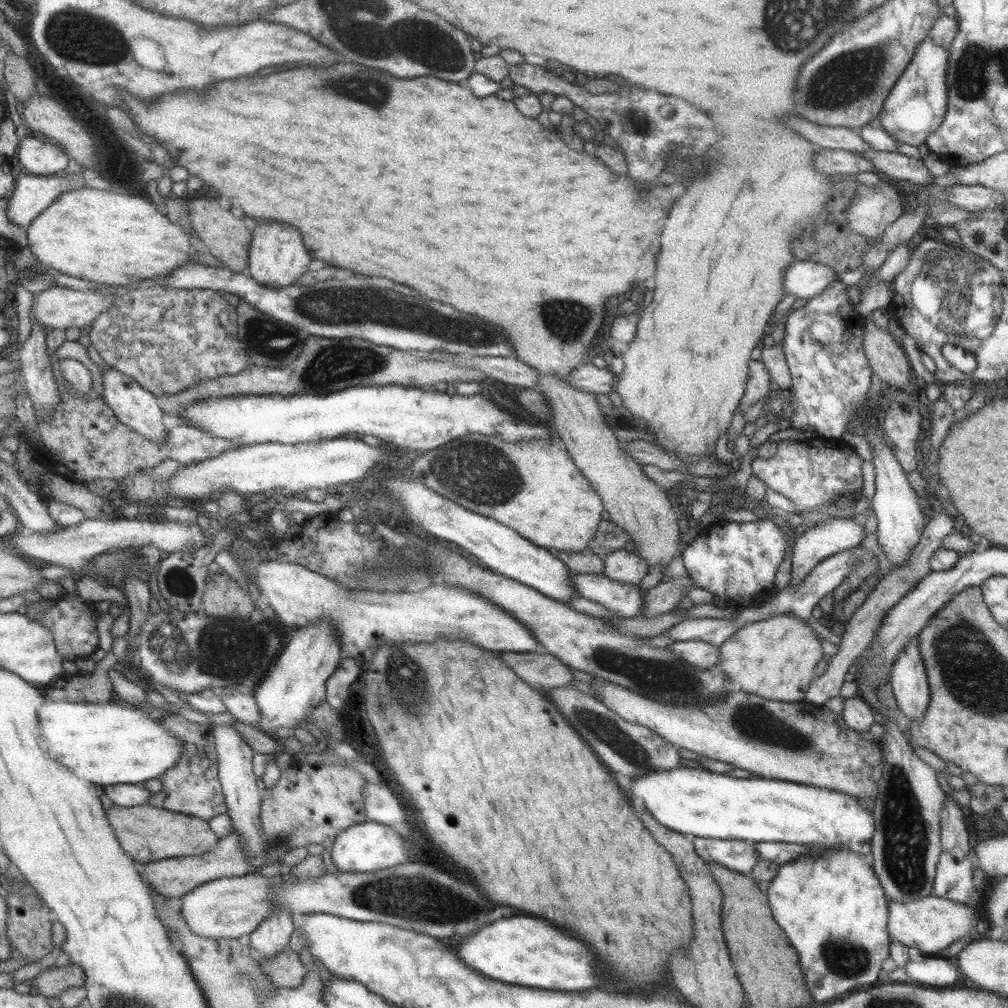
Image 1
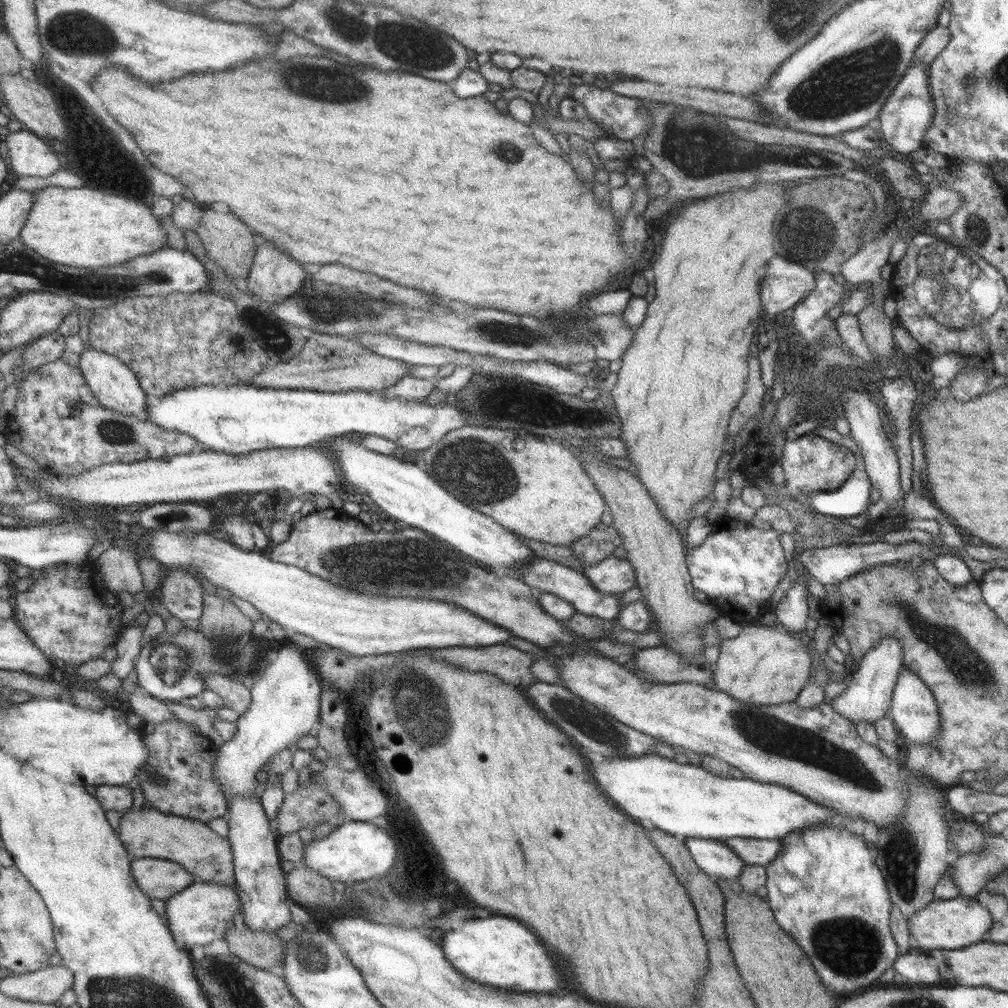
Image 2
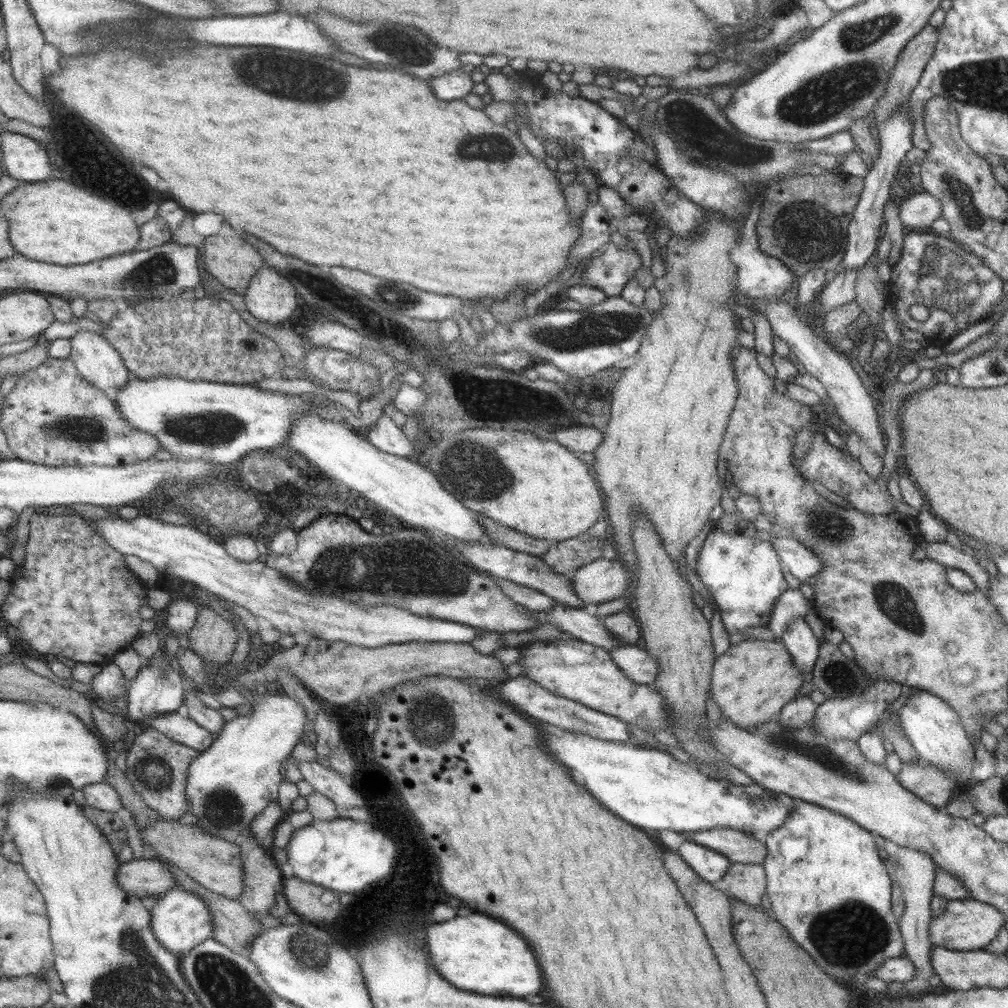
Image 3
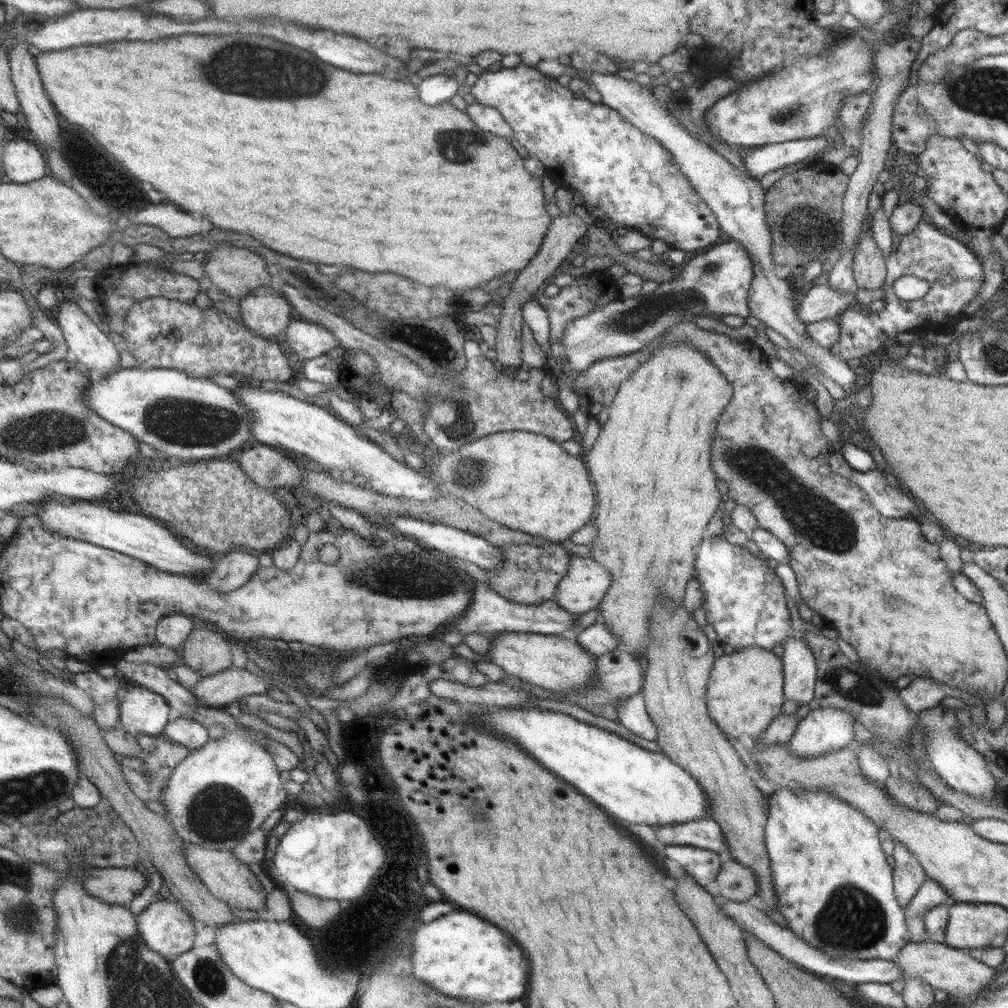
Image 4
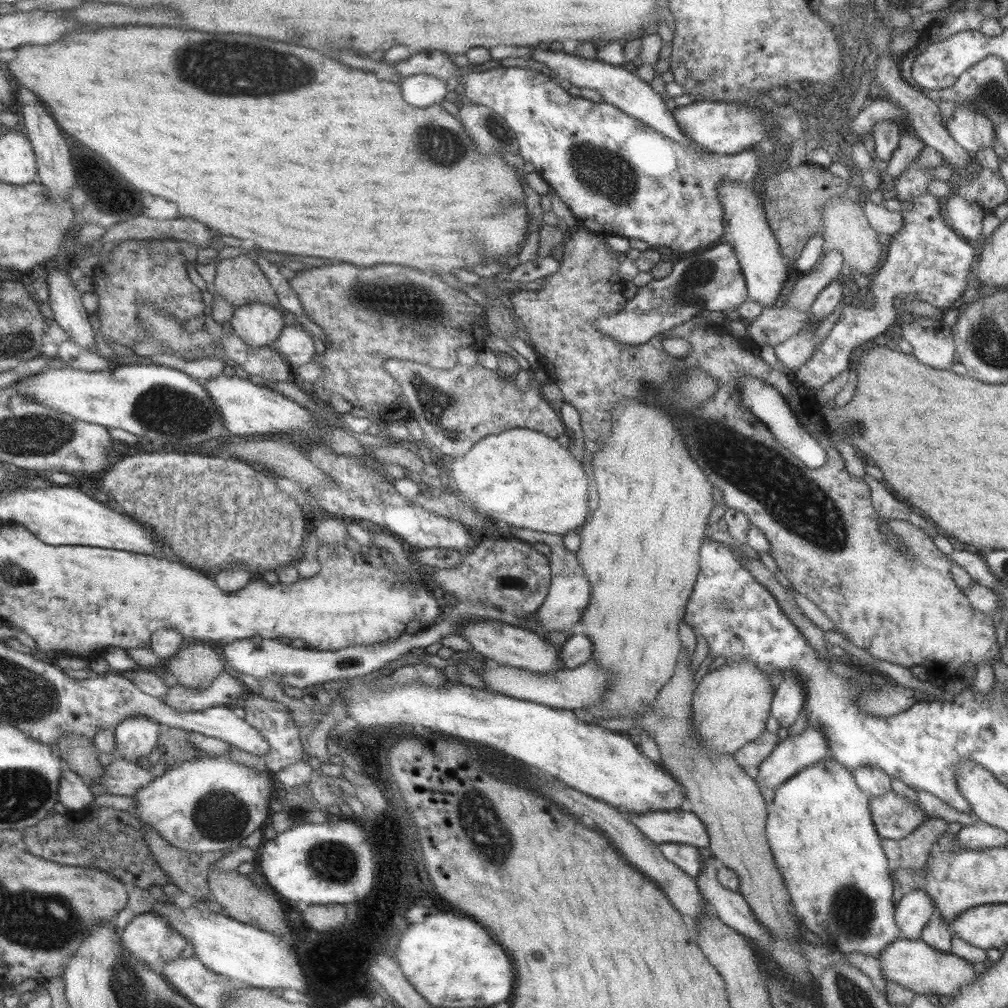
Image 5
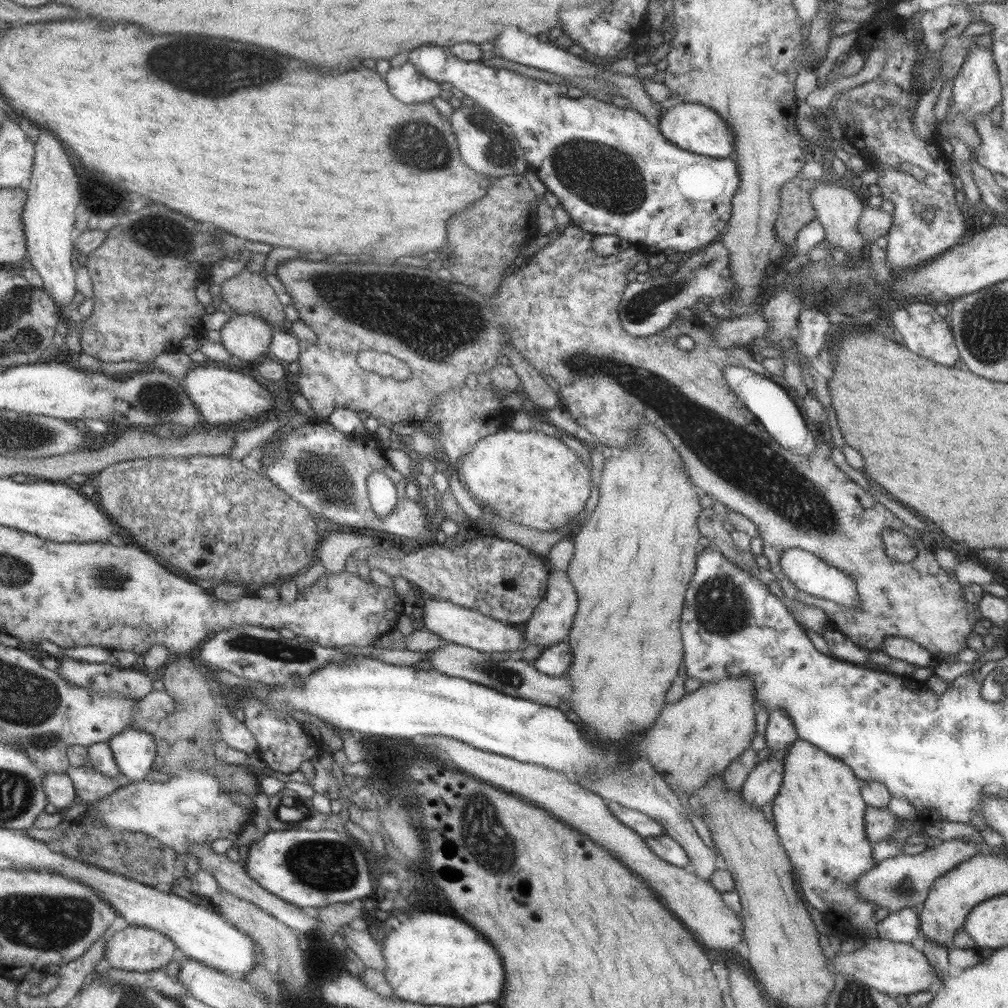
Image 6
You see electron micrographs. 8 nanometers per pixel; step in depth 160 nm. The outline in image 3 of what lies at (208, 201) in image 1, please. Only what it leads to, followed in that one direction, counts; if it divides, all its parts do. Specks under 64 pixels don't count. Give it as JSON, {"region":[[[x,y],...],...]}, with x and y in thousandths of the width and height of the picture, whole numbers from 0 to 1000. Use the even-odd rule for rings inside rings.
{"region":[[[221,221],[215,233],[202,236],[202,244],[199,249],[202,268],[213,275],[221,284],[232,288],[240,293],[245,286],[246,280],[255,269],[262,264],[259,253],[253,249],[242,237],[234,234],[233,227],[225,221]]]}

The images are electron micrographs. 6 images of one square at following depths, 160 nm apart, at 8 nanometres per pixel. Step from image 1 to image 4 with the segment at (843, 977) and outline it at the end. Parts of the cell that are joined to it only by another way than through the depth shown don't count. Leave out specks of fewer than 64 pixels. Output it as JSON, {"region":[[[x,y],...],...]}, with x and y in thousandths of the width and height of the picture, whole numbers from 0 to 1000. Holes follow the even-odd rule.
{"region":[[[770,782],[762,790],[762,809],[758,817],[757,838],[760,841],[764,862],[766,865],[767,883],[772,899],[771,903],[780,913],[781,923],[799,933],[801,937],[818,944],[824,950],[851,950],[852,952],[874,951],[888,952],[892,942],[902,935],[897,902],[892,899],[887,888],[885,878],[885,861],[878,854],[878,847],[874,843],[872,835],[876,827],[871,819],[856,807],[846,800],[840,800],[840,796],[828,792],[826,788],[818,788],[816,784],[783,784],[783,782]]]}

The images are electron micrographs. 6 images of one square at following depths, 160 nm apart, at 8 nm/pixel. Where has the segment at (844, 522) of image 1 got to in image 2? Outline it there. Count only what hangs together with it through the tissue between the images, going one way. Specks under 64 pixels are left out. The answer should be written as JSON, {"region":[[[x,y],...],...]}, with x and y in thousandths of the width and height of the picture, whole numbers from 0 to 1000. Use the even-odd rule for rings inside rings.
{"region":[[[791,568],[791,576],[781,585],[767,605],[770,609],[770,617],[776,621],[775,625],[787,633],[791,633],[799,625],[801,603],[803,603],[799,594],[801,588],[799,574]]]}

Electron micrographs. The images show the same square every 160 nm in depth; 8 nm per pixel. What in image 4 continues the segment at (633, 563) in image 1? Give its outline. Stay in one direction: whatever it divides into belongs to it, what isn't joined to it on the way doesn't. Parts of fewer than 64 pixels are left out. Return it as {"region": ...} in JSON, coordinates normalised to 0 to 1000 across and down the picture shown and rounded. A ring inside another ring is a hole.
{"region":[[[566,551],[559,573],[556,573],[552,579],[554,589],[551,597],[566,609],[576,610],[578,607],[584,607],[592,603],[602,585],[604,576],[603,567],[586,553]]]}

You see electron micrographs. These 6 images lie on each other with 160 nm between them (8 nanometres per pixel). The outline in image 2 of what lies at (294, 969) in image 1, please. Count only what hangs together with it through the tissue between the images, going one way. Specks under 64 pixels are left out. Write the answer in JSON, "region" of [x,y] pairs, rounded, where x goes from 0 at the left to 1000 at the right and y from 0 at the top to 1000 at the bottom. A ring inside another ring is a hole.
{"region":[[[239,913],[229,916],[222,924],[221,932],[229,946],[249,958],[270,963],[273,967],[279,965],[277,958],[285,937],[281,936],[273,925],[249,923]]]}

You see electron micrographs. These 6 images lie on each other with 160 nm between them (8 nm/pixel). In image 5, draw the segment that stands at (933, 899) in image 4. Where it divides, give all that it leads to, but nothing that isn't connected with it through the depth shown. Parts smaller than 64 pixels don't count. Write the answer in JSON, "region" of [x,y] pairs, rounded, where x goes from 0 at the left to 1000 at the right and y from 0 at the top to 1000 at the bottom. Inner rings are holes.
{"region":[[[916,881],[906,882],[890,894],[886,911],[892,926],[899,933],[913,932],[914,923],[929,901]]]}

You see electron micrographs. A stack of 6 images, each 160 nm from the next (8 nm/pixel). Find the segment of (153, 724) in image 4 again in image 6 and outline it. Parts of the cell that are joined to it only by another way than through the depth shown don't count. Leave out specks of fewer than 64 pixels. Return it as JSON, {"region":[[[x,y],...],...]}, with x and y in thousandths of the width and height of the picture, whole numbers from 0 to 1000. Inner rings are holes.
{"region":[[[125,722],[117,730],[111,731],[107,735],[110,748],[114,753],[114,758],[118,762],[119,768],[125,772],[126,776],[138,776],[146,772],[150,758],[155,754],[155,738],[151,733],[151,723],[136,725],[136,723]]]}

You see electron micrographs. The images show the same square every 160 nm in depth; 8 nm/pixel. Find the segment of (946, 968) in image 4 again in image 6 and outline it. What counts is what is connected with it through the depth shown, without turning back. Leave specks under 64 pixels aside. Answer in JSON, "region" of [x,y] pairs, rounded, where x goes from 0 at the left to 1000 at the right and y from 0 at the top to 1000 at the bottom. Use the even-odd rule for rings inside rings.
{"region":[[[877,932],[858,933],[858,937],[855,937],[852,941],[838,946],[830,942],[823,958],[825,958],[825,964],[845,968],[883,989],[889,989],[892,986],[900,988],[912,983],[926,983],[936,972],[923,960],[914,943],[906,941],[902,936],[883,935]]]}

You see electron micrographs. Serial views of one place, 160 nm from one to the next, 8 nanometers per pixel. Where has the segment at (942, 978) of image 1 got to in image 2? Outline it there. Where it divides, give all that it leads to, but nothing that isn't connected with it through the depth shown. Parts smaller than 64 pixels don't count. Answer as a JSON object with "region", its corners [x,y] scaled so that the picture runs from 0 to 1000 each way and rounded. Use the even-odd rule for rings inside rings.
{"region":[[[905,942],[893,946],[885,956],[887,966],[893,966],[900,976],[926,976],[932,972],[932,965],[928,959],[920,955],[920,946]]]}

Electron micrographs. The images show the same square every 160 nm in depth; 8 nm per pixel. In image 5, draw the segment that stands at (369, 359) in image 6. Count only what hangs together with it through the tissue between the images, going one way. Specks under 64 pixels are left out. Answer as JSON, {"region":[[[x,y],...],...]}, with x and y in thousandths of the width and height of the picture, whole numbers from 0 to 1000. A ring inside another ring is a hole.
{"region":[[[382,356],[380,363],[397,381],[403,401],[409,407],[408,415],[416,420],[420,428],[420,437],[438,453],[440,453],[441,457],[461,451],[476,435],[481,435],[486,431],[495,431],[506,425],[524,425],[550,436],[561,429],[552,404],[535,392],[537,382],[531,378],[529,369],[526,367],[525,383],[517,389],[511,384],[509,375],[499,374],[493,368],[481,366],[474,360],[465,364],[454,359],[447,367],[436,367],[426,365],[414,358]]]}

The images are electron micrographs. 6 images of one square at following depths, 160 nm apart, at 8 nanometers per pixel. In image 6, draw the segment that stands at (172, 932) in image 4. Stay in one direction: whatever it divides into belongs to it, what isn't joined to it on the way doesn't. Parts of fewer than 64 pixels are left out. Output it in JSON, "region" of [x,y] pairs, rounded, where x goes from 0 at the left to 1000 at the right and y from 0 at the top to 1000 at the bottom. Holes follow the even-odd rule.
{"region":[[[125,918],[118,922],[103,938],[102,948],[110,960],[122,963],[146,964],[164,960],[165,956],[178,947],[172,934],[145,919]]]}

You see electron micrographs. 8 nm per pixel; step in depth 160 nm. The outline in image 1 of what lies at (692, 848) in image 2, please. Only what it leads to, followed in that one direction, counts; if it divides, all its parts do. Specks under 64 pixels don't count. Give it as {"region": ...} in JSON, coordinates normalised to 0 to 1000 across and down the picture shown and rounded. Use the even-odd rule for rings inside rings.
{"region":[[[687,830],[689,847],[703,857],[714,857],[727,865],[743,867],[753,853],[745,834],[713,833],[711,831]]]}

